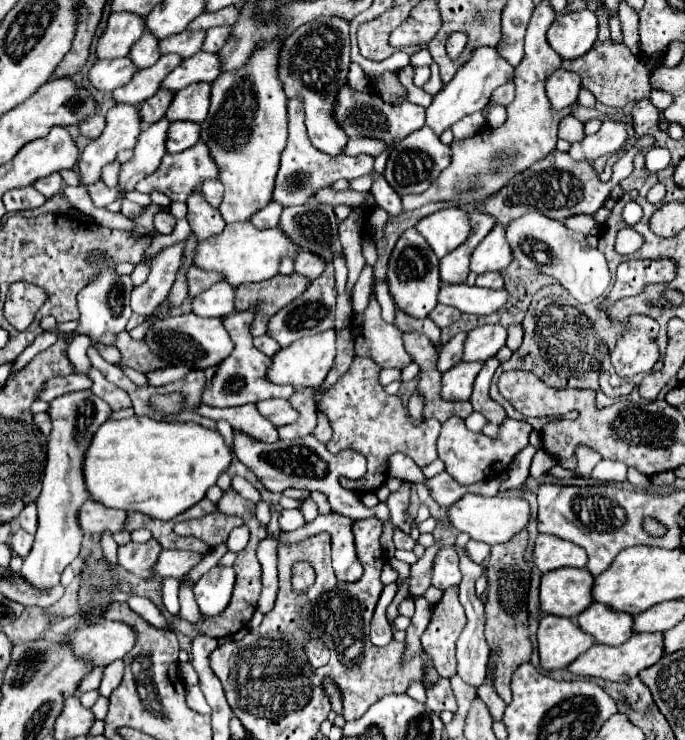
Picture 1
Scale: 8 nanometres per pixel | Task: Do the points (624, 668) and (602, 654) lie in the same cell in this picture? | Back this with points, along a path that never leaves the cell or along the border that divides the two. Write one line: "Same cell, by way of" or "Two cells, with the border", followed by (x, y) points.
Same cell, by way of (609, 662)

